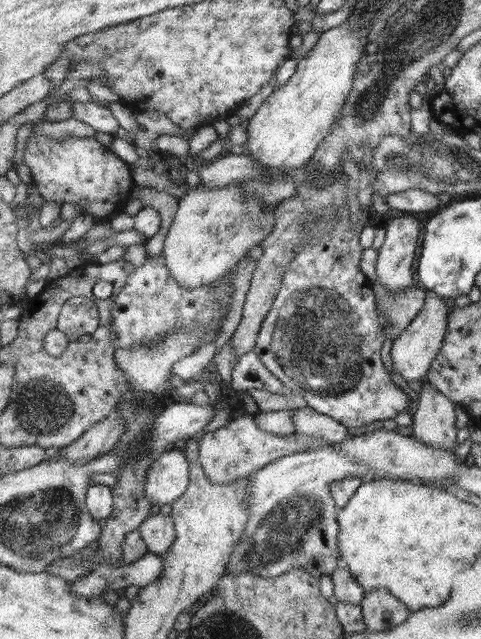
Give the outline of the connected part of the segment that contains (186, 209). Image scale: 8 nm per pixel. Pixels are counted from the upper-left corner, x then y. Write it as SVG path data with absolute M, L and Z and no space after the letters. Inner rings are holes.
M240 185L209 190L197 187L180 201L180 209L166 238L164 257L173 277L181 287L193 291L225 277L253 247L261 246L275 230L273 210L263 208L258 200L242 195Z

